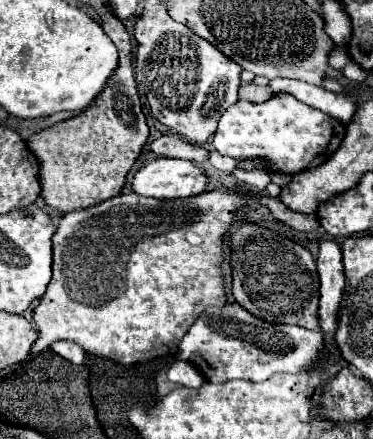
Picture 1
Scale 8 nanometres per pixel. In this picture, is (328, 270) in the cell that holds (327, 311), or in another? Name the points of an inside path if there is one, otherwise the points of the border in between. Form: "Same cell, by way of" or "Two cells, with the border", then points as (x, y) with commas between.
Same cell, by way of (329, 299)

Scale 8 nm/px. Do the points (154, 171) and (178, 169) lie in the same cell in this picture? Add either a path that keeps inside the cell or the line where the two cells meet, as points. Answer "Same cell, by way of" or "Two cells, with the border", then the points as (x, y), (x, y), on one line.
Same cell, by way of (165, 166)

